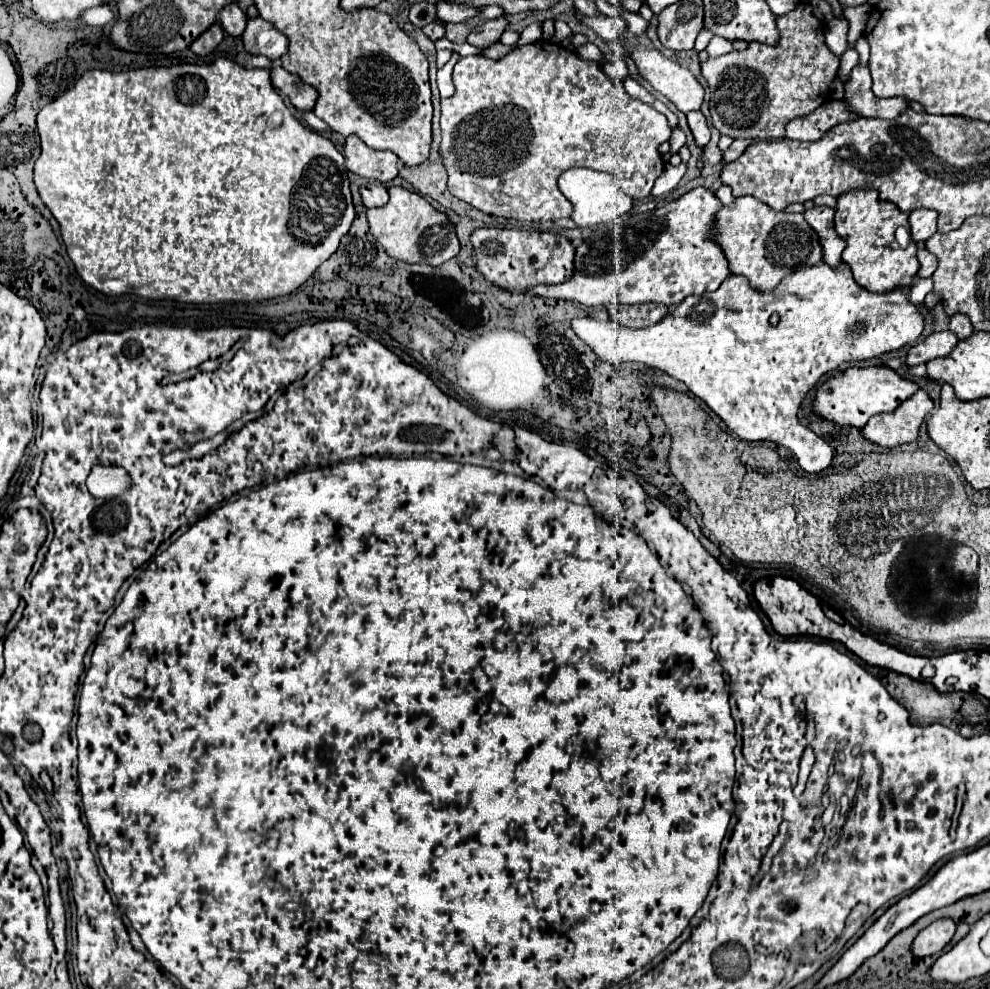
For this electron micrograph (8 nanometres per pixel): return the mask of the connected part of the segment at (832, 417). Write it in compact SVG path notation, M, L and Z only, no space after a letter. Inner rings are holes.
M868 366L868 368L848 368L846 372L826 380L814 394L812 408L816 416L848 428L864 428L866 422L882 412L896 410L906 398L910 398L918 386L912 380L900 378L894 370L882 366Z

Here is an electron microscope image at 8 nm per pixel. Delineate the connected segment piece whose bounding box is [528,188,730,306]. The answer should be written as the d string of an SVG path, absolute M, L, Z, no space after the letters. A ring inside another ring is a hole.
M694 188L680 196L674 202L668 202L652 212L636 214L636 216L620 216L606 226L598 226L588 240L582 240L576 246L574 254L574 274L570 280L554 286L534 286L528 292L542 298L562 298L570 302L578 302L582 306L608 306L608 304L664 304L674 306L680 304L690 294L714 292L728 276L728 260L718 244L708 240L708 232L714 222L714 214L720 210L720 200L714 192L706 188Z

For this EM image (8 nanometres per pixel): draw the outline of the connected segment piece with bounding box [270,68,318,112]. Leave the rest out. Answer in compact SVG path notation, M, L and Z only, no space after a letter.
M272 68L270 72L270 80L274 84L276 90L280 90L284 96L290 98L292 106L296 110L312 110L314 104L316 104L316 90L308 84L304 84L298 76L294 74L288 74L284 68Z

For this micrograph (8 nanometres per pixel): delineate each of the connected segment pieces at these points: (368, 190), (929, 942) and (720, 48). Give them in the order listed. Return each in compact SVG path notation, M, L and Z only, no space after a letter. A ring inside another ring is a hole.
M368 182L368 184L360 186L360 196L362 196L362 202L364 202L366 208L384 206L388 202L388 192L378 182Z
M940 918L940 920L934 920L930 926L926 926L914 940L912 944L912 952L916 956L930 956L930 954L936 954L940 952L954 936L956 932L956 926L954 926L954 920L950 918Z
M714 36L714 38L710 40L708 48L706 48L706 52L708 52L710 56L722 56L722 54L726 54L726 52L732 52L732 50L734 50L732 42L728 42L728 40L720 38L720 36Z

